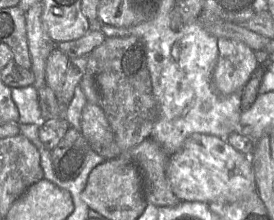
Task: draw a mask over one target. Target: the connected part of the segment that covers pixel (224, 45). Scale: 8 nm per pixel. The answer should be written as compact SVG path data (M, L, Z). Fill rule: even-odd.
M227 38L218 39L218 58L212 84L222 95L241 91L258 69L255 51L245 43Z

